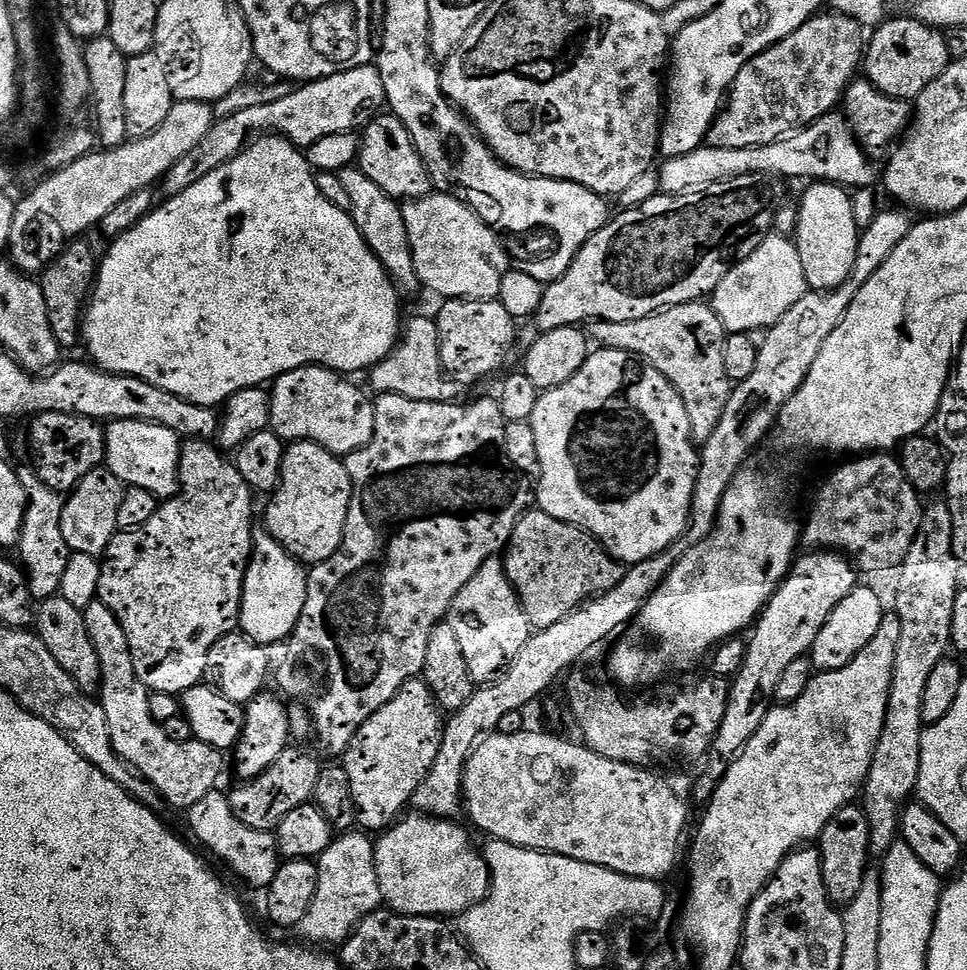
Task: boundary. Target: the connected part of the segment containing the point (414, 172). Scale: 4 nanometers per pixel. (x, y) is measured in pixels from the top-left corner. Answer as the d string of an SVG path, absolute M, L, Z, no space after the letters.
M377 116L363 129L359 141L358 167L362 174L366 174L366 178L370 178L370 182L382 186L388 196L393 196L397 202L407 202L433 195L432 179L428 177L424 159L418 154L418 146L414 146L414 138L410 138L410 130L402 126L397 116Z

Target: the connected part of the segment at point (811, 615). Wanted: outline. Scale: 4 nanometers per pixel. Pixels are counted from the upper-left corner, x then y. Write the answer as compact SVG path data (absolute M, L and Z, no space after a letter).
M808 550L805 553L793 563L792 571L780 583L780 589L767 597L768 605L764 613L759 613L751 629L752 641L747 641L740 672L731 681L726 714L712 743L712 757L703 765L704 773L692 788L692 796L700 806L707 805L712 799L712 791L720 783L726 762L735 760L746 742L754 738L758 726L762 726L769 708L773 707L778 682L782 674L786 674L790 662L805 659L811 653L814 638L818 638L818 630L826 626L826 618L834 614L834 606L858 587L858 572L849 557L831 550Z

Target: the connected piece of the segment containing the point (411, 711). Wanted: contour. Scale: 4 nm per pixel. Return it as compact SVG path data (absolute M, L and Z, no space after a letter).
M417 678L406 681L398 694L394 694L394 698L372 715L362 726L362 730L358 730L358 734L354 734L350 746L344 751L342 766L346 770L346 778L350 778L350 794L354 794L356 807L356 824L361 829L380 834L401 819L405 811L403 808L407 809L411 805L412 795L418 790L418 786L422 786L422 778L430 774L434 758L438 758L438 746L442 746L445 723L445 717L441 708L436 705L432 691L423 679Z

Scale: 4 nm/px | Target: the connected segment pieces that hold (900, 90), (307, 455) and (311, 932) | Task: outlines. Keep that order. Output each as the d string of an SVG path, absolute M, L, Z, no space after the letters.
M900 16L897 20L885 19L871 33L862 61L862 72L878 90L896 100L915 101L916 97L948 68L950 57L943 31L913 18Z
M309 440L289 443L284 449L280 485L271 493L269 500L272 501L268 504L266 530L301 564L311 566L326 562L342 546L348 511L352 505L352 479L343 459L330 450Z
M360 830L343 833L335 837L331 846L317 859L317 868L319 870L318 887L314 892L314 898L311 899L310 909L302 918L296 932L297 935L306 938L305 941L310 944L318 946L328 946L324 944L334 944L336 942L340 944L347 940L349 934L363 917L377 911L383 903L381 887L378 886L375 843L367 833Z

